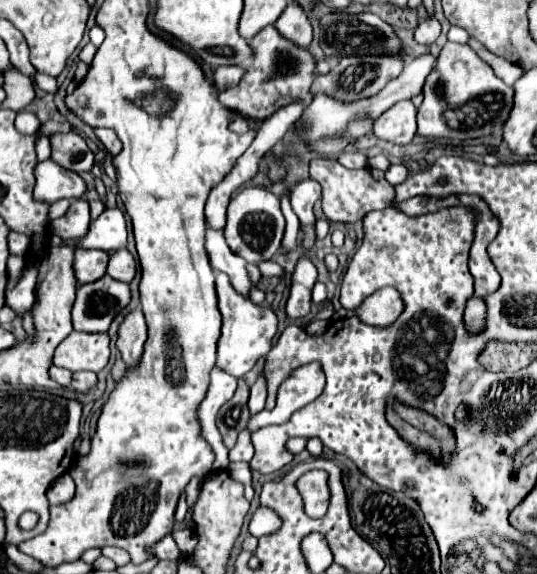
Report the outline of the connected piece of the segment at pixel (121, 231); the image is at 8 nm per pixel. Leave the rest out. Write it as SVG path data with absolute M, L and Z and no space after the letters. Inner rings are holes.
M105 209L99 219L91 221L89 233L75 243L83 249L117 251L127 245L127 221L121 209Z

